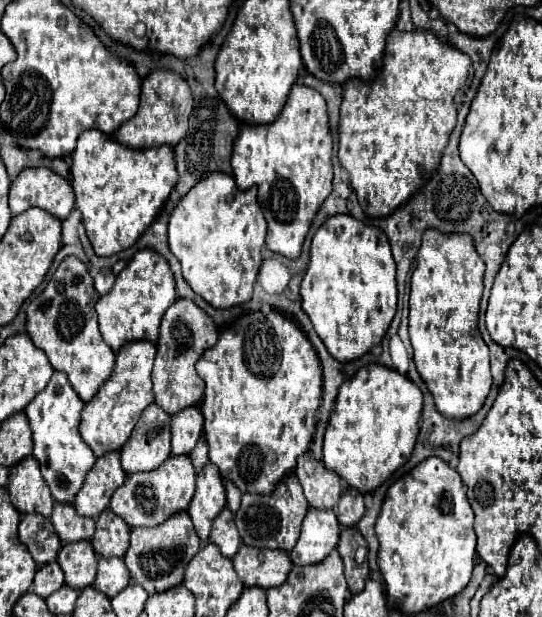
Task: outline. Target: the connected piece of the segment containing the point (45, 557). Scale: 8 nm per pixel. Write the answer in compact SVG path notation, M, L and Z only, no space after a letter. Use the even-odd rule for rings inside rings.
M22 515L20 541L28 547L40 567L54 561L62 547L58 535L54 533L52 521L42 515Z

